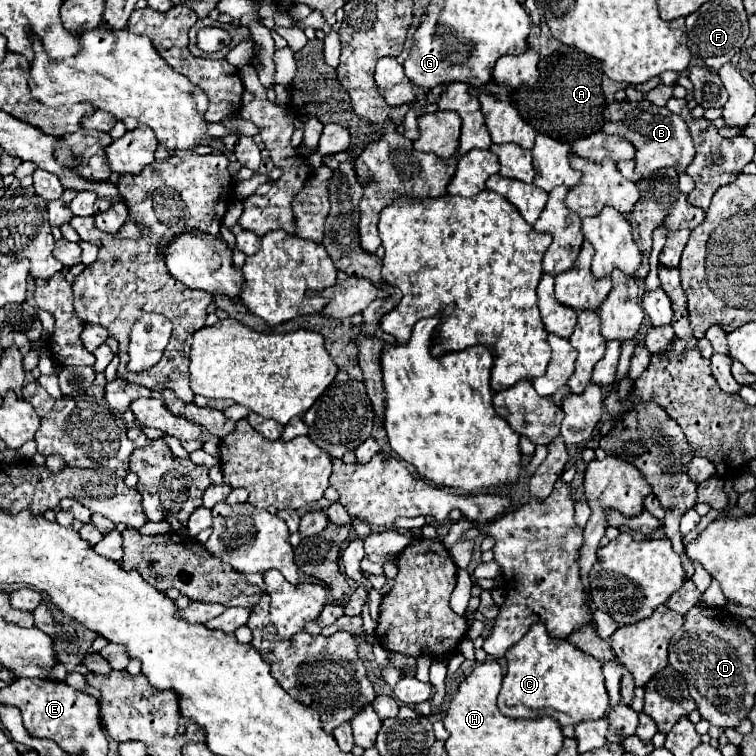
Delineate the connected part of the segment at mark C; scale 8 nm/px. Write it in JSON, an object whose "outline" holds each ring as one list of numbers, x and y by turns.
{"outline":[[534,623,530,631,506,653,508,671,502,681,502,689,498,695,498,707,506,717,512,719,536,719,536,717,554,717,560,725,576,725,586,719,600,719,608,711,608,695,602,677,602,665,592,655,582,655,578,647,568,643,566,639,552,639,542,627,542,623]]}

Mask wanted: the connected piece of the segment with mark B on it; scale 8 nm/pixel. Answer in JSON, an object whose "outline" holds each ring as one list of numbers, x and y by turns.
{"outline":[[616,101,604,109,604,133,620,135,628,139,636,147,636,173,640,177,648,177,654,171,660,169,676,169,678,173,686,171,686,167,694,159,694,143,690,139,686,123,670,113,666,107,656,107,650,101,638,101,638,103,626,103]]}

